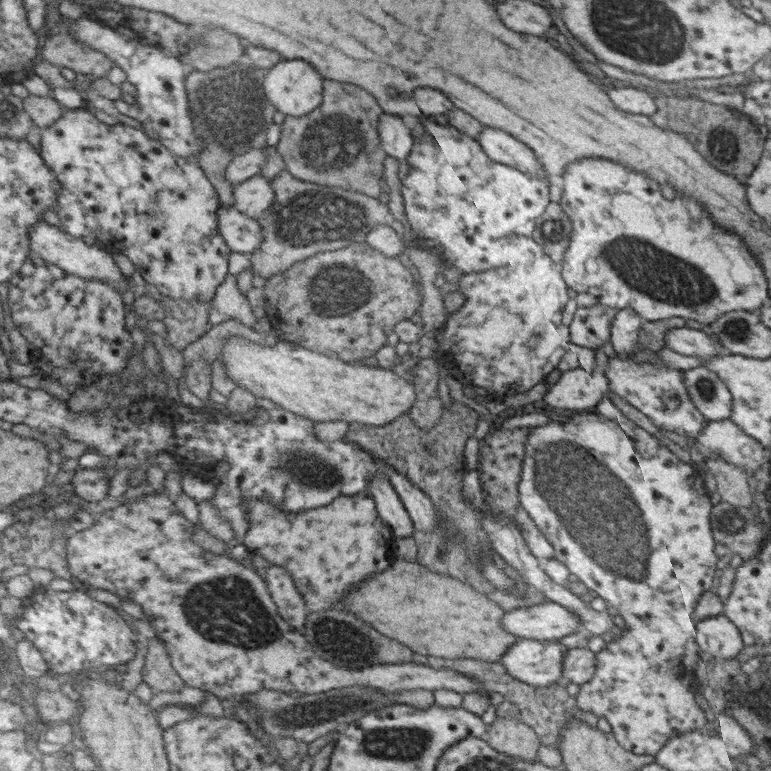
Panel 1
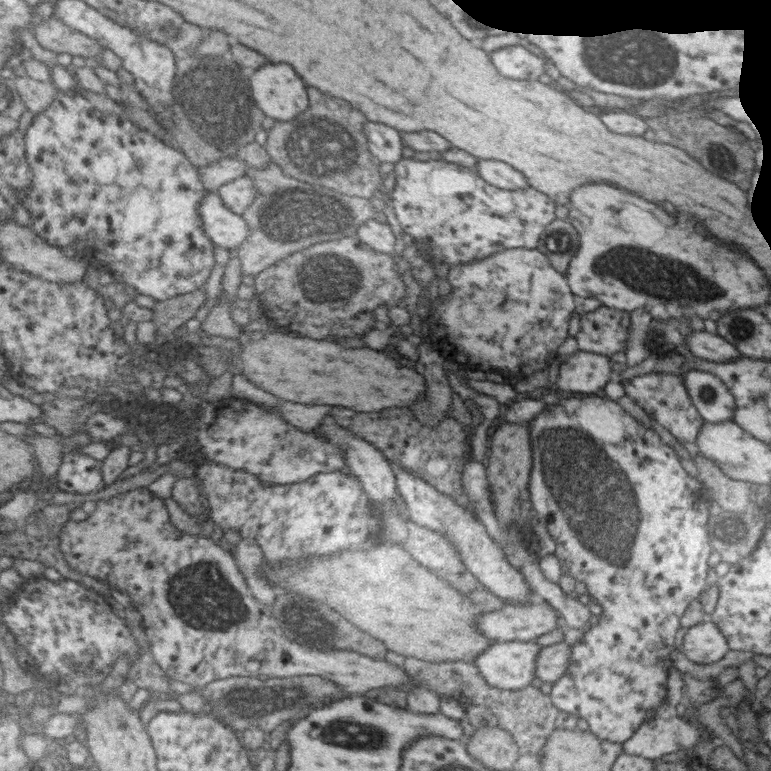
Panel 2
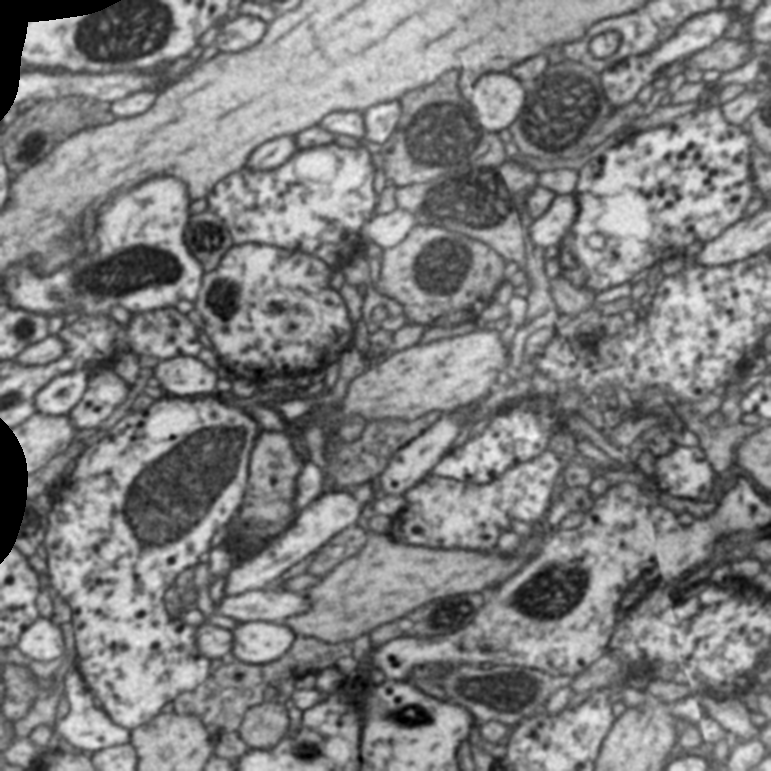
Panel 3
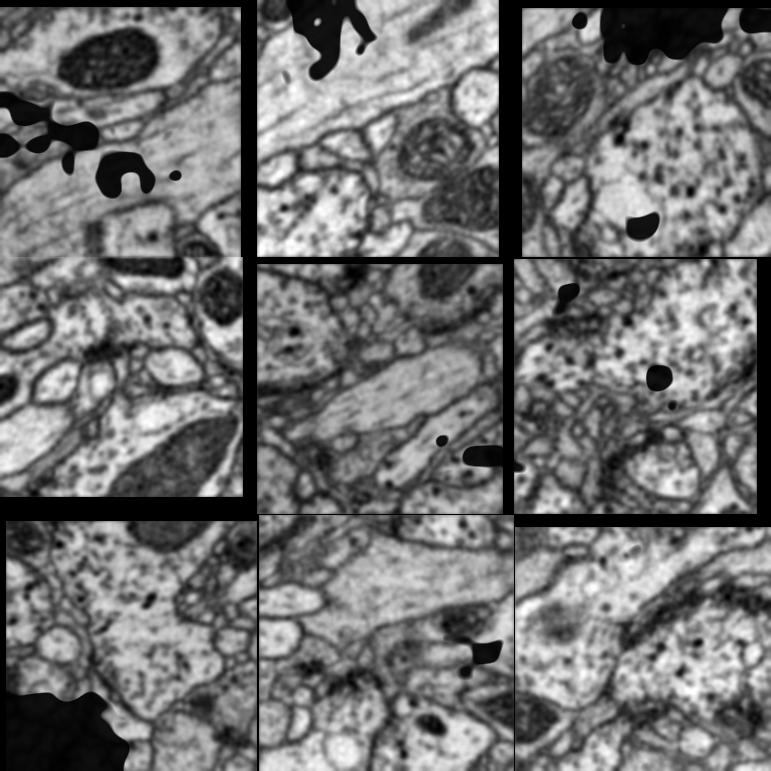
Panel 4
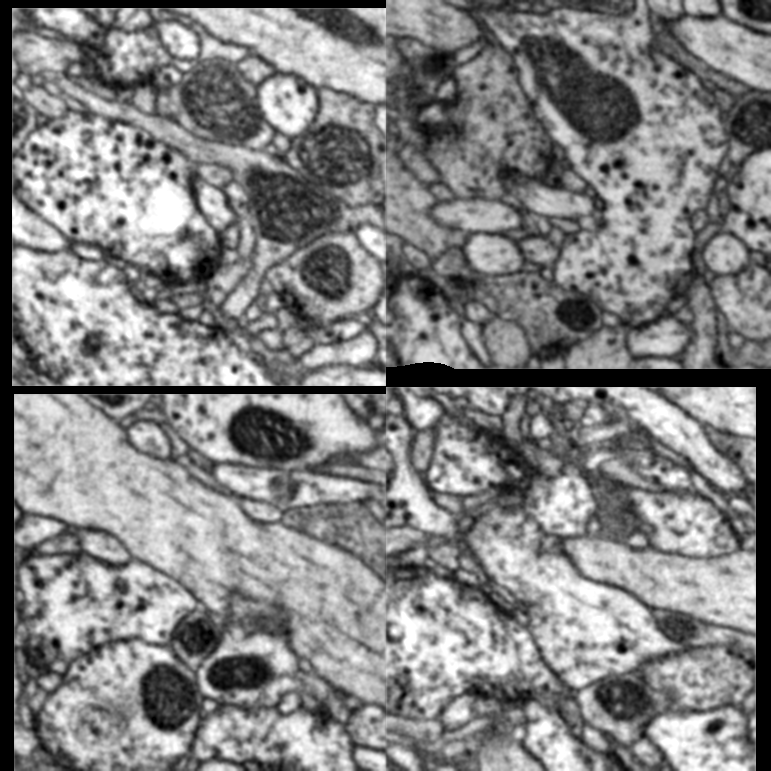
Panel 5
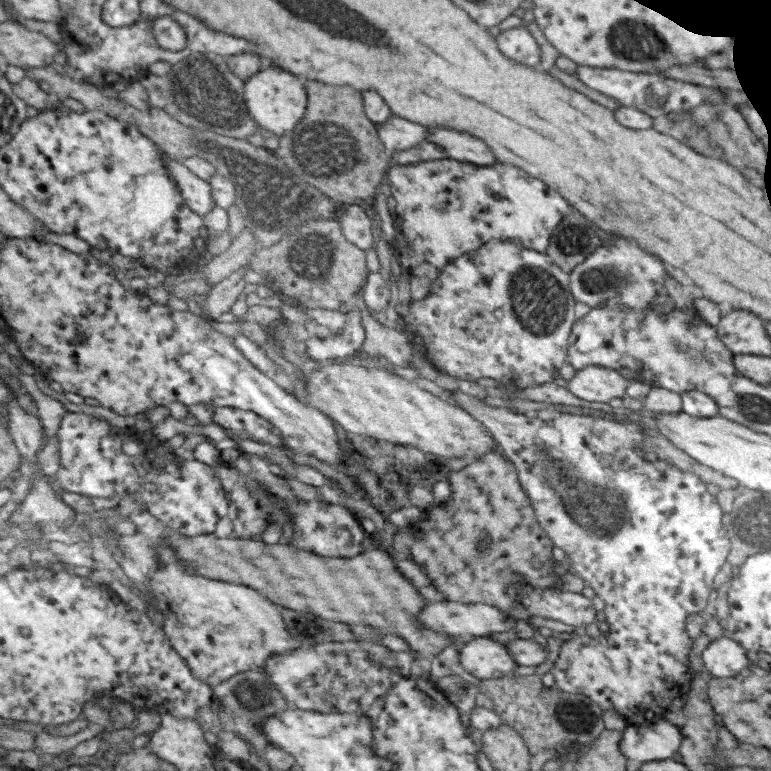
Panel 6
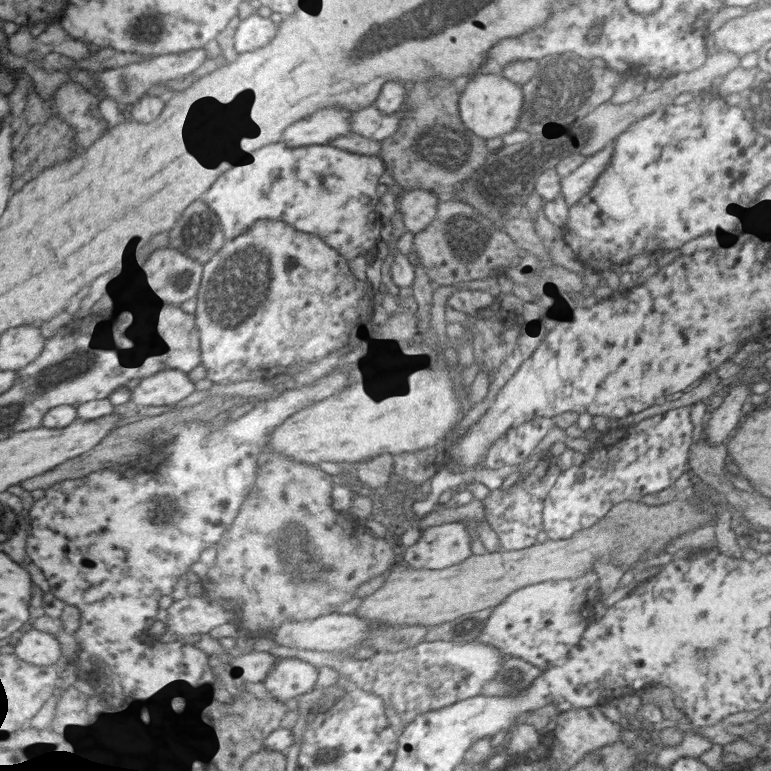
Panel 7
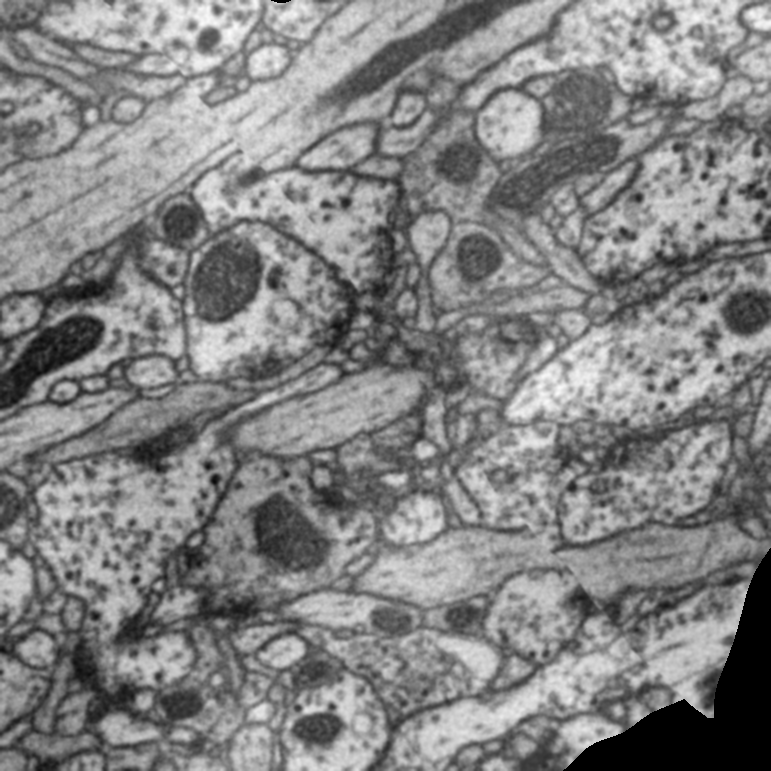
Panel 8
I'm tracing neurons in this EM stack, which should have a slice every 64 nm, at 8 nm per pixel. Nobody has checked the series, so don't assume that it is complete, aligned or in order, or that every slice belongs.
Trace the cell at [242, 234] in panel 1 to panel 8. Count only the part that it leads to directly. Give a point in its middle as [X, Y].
[613, 181]

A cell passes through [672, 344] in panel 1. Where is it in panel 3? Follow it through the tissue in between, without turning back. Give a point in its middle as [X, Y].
[48, 350]

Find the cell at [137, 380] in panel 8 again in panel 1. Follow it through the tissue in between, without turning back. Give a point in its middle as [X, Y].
[577, 389]

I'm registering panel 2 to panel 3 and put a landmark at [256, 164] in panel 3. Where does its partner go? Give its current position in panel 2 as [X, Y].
[508, 179]

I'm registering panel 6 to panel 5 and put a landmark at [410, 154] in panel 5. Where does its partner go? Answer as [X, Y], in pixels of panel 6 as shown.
[410, 556]

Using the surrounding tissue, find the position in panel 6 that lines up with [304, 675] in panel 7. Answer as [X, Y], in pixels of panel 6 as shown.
[467, 659]

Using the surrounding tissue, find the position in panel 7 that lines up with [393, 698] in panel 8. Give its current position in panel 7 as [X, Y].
[400, 712]

